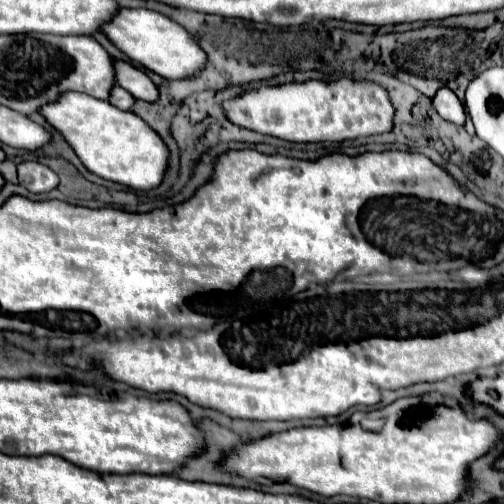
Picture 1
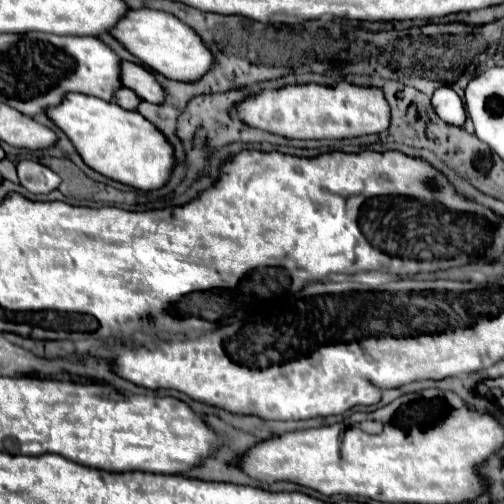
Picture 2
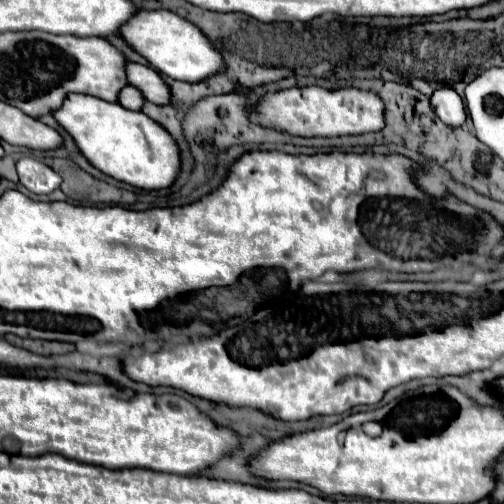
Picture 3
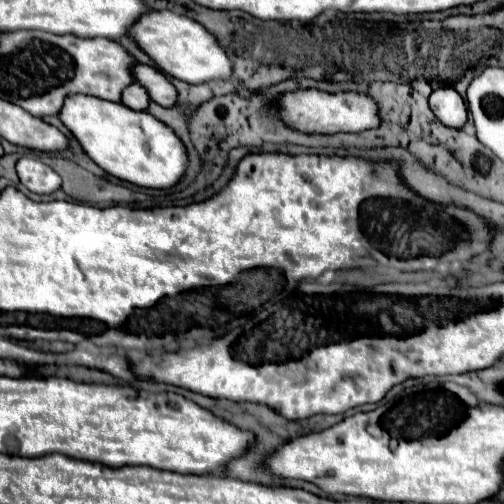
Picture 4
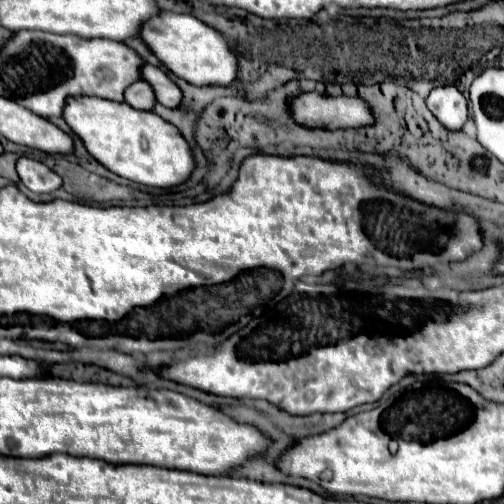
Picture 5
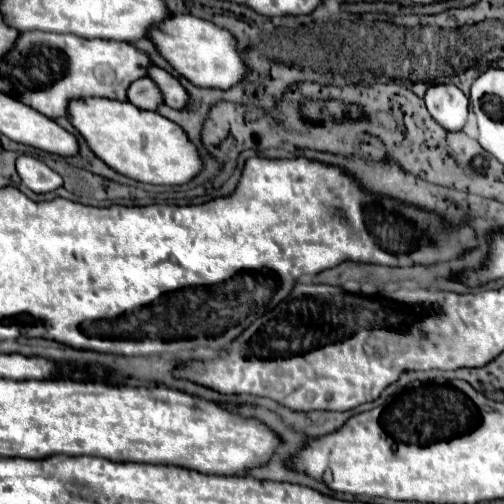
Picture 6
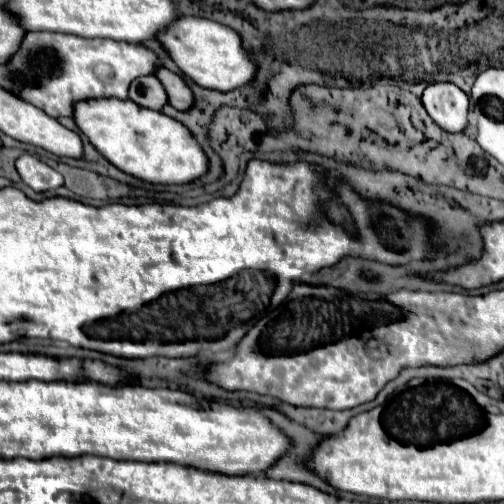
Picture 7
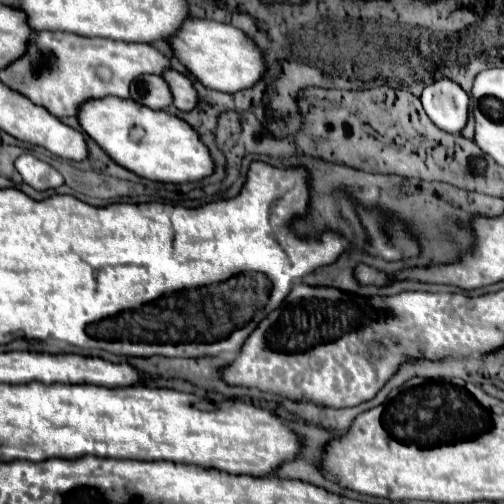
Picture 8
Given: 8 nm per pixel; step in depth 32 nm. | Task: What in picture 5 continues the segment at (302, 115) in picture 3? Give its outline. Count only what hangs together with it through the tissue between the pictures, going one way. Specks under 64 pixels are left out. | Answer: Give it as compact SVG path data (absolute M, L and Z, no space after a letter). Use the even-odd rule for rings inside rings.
M312 92L292 100L292 110L296 122L306 128L358 128L374 122L368 104L358 98L332 98Z

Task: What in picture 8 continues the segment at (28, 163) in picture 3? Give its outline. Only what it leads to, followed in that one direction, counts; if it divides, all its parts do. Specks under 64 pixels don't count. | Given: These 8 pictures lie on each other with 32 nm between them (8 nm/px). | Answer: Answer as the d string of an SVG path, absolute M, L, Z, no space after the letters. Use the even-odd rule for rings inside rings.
M22 154L16 160L16 170L22 174L24 182L36 190L50 190L64 184L64 178L56 168L30 154Z

